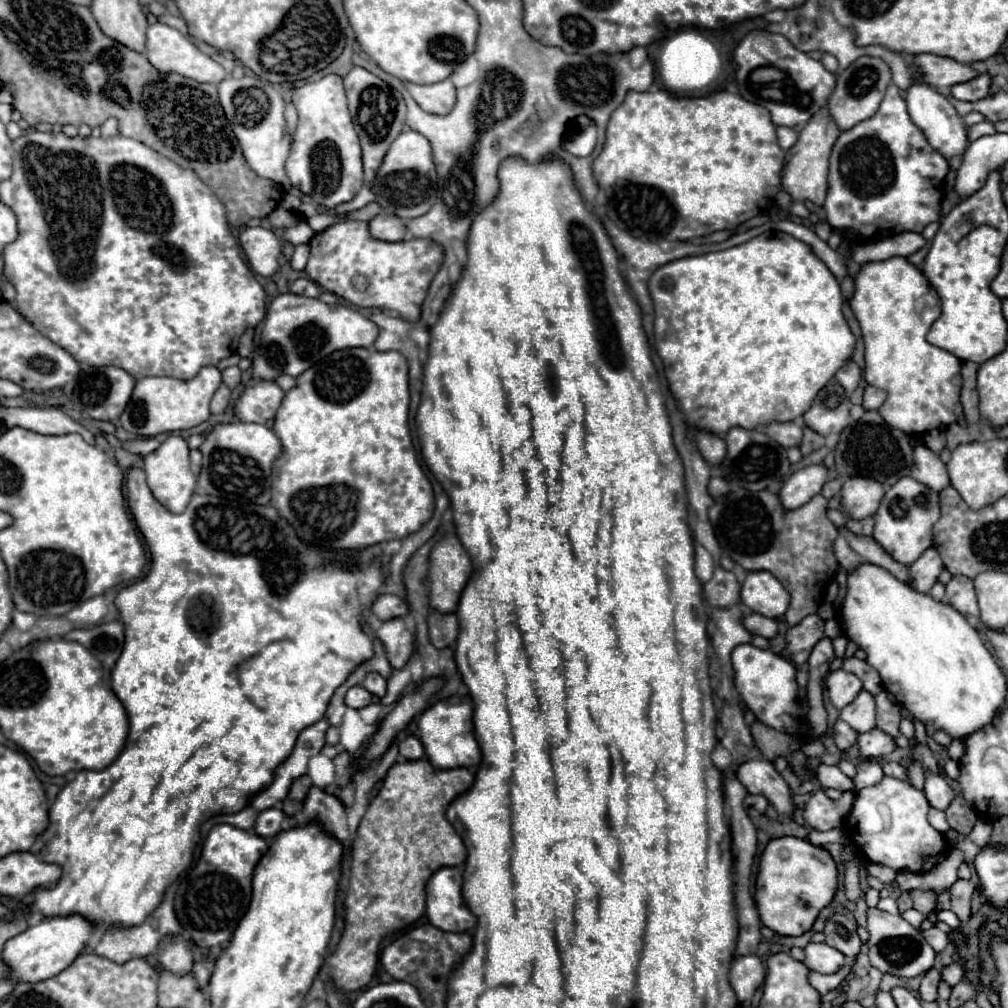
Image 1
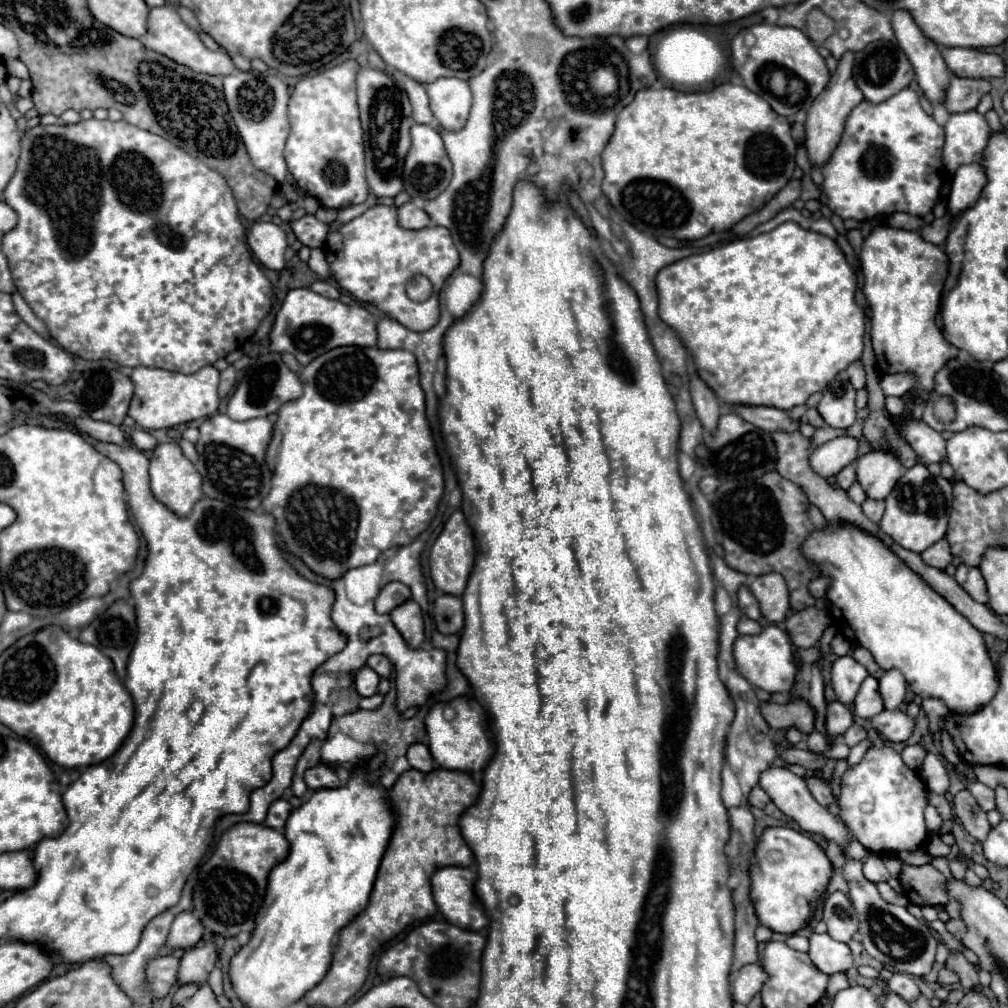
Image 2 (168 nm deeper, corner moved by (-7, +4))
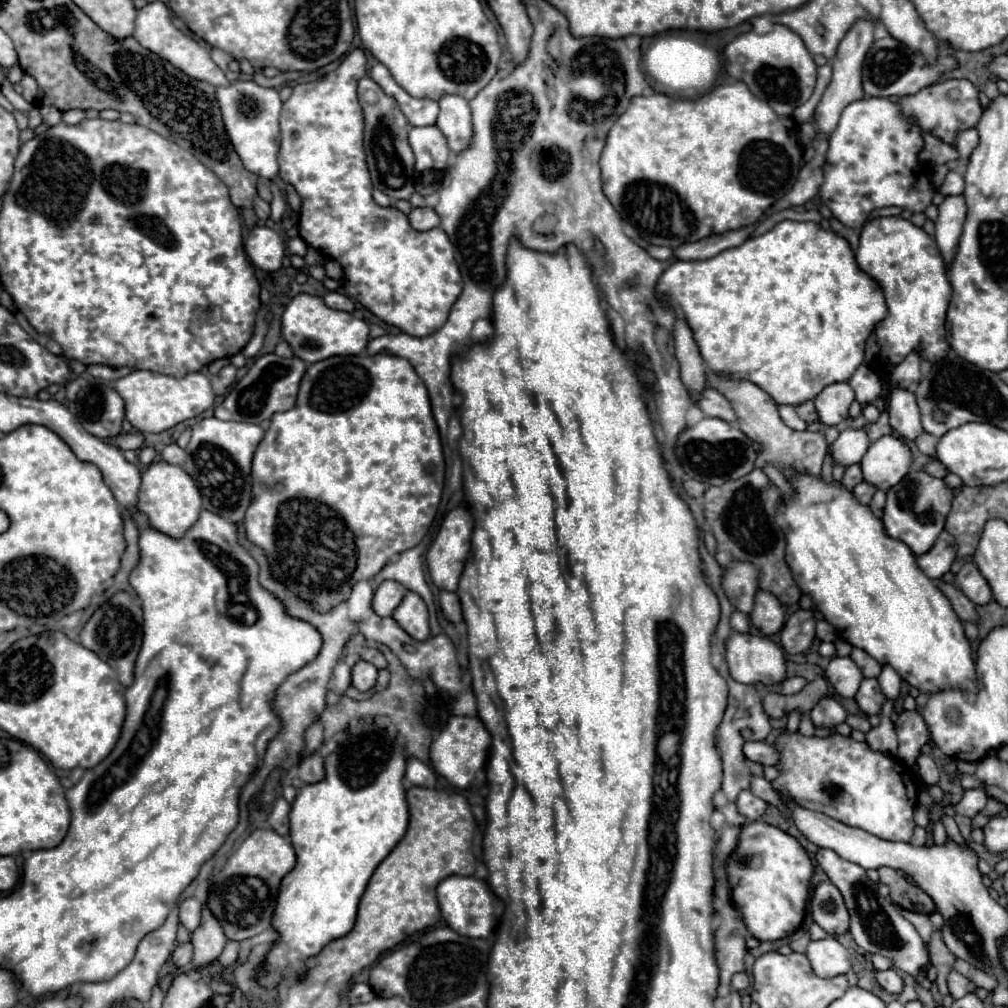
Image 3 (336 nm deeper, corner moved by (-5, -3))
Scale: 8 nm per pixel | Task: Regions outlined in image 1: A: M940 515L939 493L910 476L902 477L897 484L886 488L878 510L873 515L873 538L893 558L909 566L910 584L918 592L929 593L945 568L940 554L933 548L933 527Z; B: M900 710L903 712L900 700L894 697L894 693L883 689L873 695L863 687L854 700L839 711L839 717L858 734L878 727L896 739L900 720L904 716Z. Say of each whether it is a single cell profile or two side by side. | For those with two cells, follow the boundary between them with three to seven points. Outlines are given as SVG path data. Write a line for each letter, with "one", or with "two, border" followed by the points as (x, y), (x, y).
A: two, border (932, 547), (928, 547), (909, 567)
B: two, border (875, 695), (874, 716), (876, 726)

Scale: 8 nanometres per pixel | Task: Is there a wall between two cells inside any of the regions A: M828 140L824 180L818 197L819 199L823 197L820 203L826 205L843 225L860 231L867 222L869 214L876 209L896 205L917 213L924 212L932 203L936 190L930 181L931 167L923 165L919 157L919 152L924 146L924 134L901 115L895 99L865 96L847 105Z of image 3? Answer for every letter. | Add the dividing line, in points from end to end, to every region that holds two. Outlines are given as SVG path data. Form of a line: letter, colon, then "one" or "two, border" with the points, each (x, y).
A: one

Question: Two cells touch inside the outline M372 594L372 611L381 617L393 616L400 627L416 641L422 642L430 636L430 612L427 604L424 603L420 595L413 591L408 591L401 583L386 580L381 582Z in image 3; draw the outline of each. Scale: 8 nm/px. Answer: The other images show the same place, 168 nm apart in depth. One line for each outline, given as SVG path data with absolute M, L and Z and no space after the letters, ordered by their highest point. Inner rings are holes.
M386 580L381 582L372 594L372 611L381 617L390 617L401 600L407 594L408 589L401 583Z
M408 591L401 604L393 611L393 619L416 641L430 636L430 612L420 595Z

